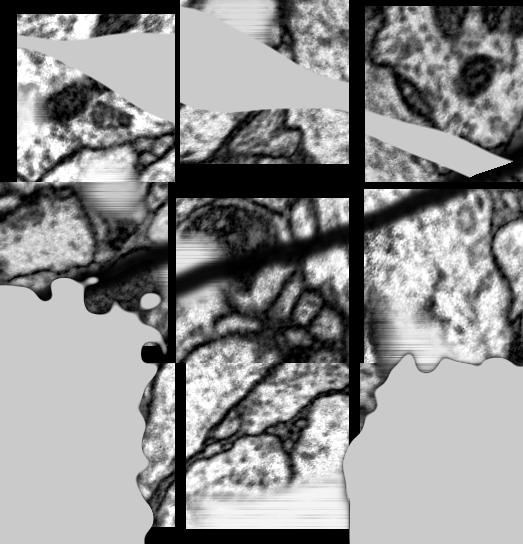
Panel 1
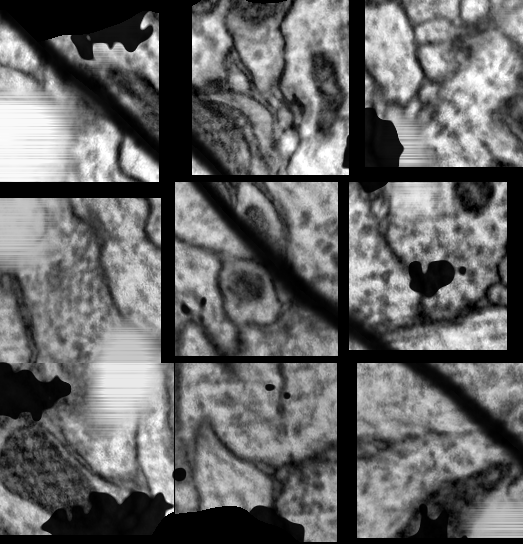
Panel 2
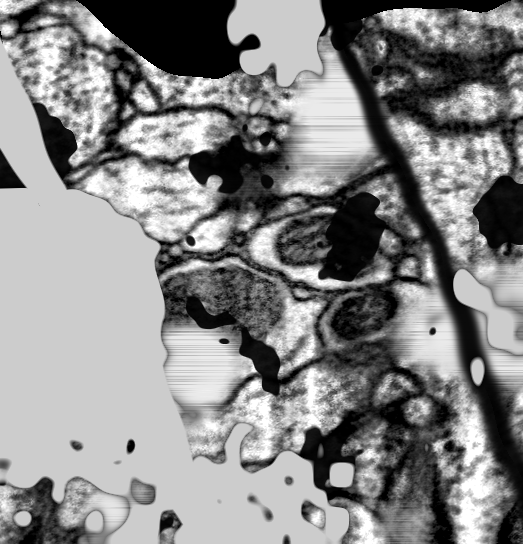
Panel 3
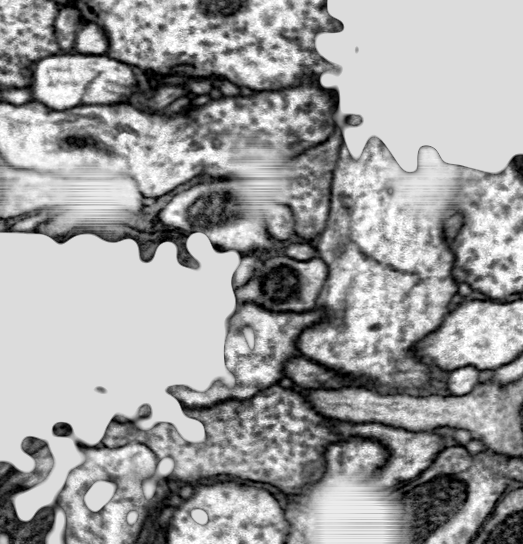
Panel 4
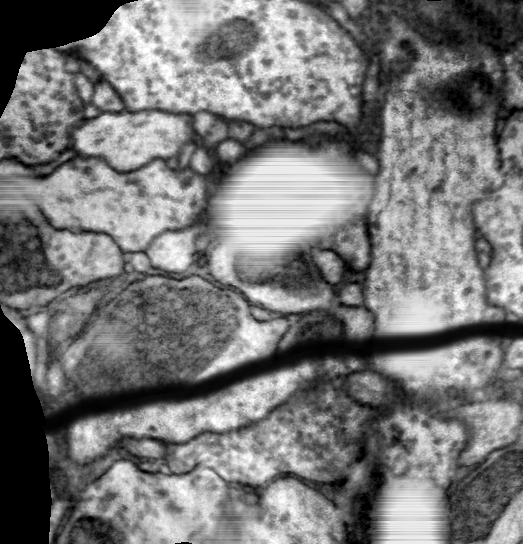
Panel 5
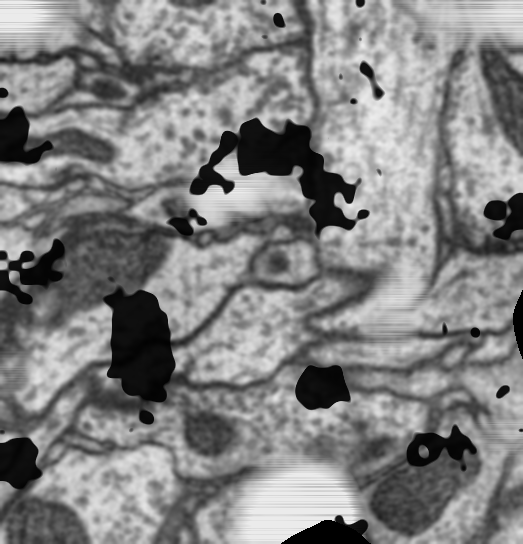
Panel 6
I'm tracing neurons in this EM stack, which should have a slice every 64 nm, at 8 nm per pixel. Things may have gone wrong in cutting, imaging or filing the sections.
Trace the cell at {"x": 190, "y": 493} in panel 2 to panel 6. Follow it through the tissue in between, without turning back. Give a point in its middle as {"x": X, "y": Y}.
{"x": 456, "y": 354}

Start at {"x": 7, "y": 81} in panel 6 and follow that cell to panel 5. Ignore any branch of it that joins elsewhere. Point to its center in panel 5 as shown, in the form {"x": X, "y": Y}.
{"x": 126, "y": 141}

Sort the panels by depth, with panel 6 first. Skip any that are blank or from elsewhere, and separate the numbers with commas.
6, 2, 4, 5, 3, 1

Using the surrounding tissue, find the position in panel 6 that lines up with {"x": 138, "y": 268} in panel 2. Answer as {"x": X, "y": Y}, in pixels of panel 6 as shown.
{"x": 213, "y": 359}

